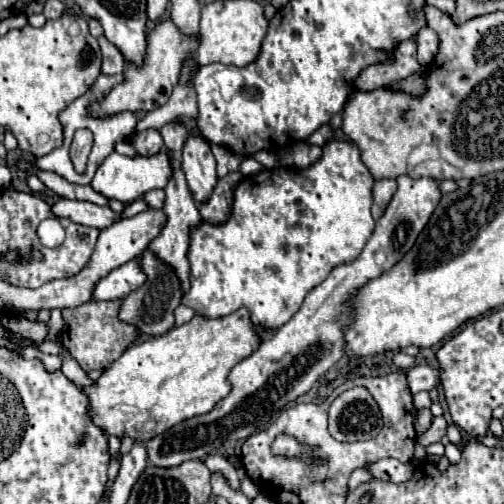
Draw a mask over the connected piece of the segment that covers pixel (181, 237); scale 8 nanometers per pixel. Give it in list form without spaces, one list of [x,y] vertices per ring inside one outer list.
[[[169,154],[169,160],[171,160],[171,176],[169,176],[169,182],[165,186],[167,198],[165,198],[165,206],[163,206],[163,212],[167,214],[167,224],[163,226],[161,234],[149,244],[149,250],[157,252],[157,256],[161,256],[161,260],[165,260],[167,264],[173,264],[173,268],[177,268],[177,276],[181,276],[183,292],[187,292],[187,288],[189,288],[187,252],[189,252],[189,242],[191,242],[191,228],[201,224],[201,214],[199,214],[199,210],[195,206],[195,200],[193,200],[191,192],[189,192],[185,174],[181,170],[181,160],[175,158],[173,154]]]

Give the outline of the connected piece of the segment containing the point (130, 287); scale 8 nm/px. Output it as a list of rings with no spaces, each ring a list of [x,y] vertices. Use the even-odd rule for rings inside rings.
[[[131,260],[129,264],[123,264],[121,268],[113,270],[97,288],[93,290],[93,300],[117,300],[125,298],[129,292],[137,290],[147,280],[141,262]]]

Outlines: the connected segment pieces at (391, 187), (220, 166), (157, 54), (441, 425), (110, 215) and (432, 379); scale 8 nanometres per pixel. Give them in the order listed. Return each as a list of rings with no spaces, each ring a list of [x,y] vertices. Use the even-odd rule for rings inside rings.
[[[377,180],[373,186],[373,218],[379,220],[397,190],[395,180]]]
[[[215,146],[213,154],[215,154],[215,160],[217,160],[217,176],[219,178],[223,178],[227,172],[237,170],[241,160],[245,158],[245,156],[235,156],[233,152],[229,152],[229,150],[221,148],[221,146]]]
[[[161,20],[155,30],[151,30],[147,34],[149,40],[149,52],[145,58],[145,68],[129,68],[125,70],[127,82],[115,86],[101,102],[95,102],[89,106],[91,116],[113,116],[117,112],[149,112],[155,110],[159,106],[163,106],[169,96],[173,86],[177,84],[177,72],[181,72],[181,56],[185,56],[185,52],[189,52],[189,44],[185,44],[185,40],[181,40],[181,36],[177,36],[177,28],[173,28],[173,24],[169,24],[169,20]]]
[[[443,416],[433,418],[431,428],[429,428],[427,432],[423,432],[423,434],[417,438],[417,442],[419,442],[423,448],[427,448],[429,444],[441,442],[441,438],[445,436],[445,430],[447,430],[447,422],[445,422],[445,418],[443,418]]]
[[[61,198],[57,204],[53,204],[53,214],[57,218],[69,218],[83,226],[93,228],[107,228],[121,220],[121,214],[113,212],[109,206],[97,206],[91,202],[79,202],[79,200],[65,200]]]
[[[413,366],[411,370],[407,370],[407,380],[409,380],[409,388],[413,394],[421,390],[431,390],[439,386],[441,370],[431,368],[431,366]]]

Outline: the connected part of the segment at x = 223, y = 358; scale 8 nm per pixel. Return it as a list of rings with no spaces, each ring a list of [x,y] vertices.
[[[241,308],[233,312],[233,316],[223,316],[217,320],[205,320],[203,316],[193,316],[183,326],[175,326],[161,336],[133,344],[123,352],[121,358],[117,358],[109,368],[103,370],[103,374],[95,380],[95,384],[85,386],[83,392],[89,398],[87,412],[93,424],[99,426],[105,436],[117,436],[117,438],[129,436],[135,442],[147,442],[183,420],[209,412],[209,408],[213,408],[213,404],[217,404],[217,400],[221,400],[221,396],[229,392],[229,384],[225,384],[229,368],[233,368],[237,360],[249,356],[249,352],[253,352],[253,348],[257,348],[259,342],[261,336],[249,324],[247,308]]]

